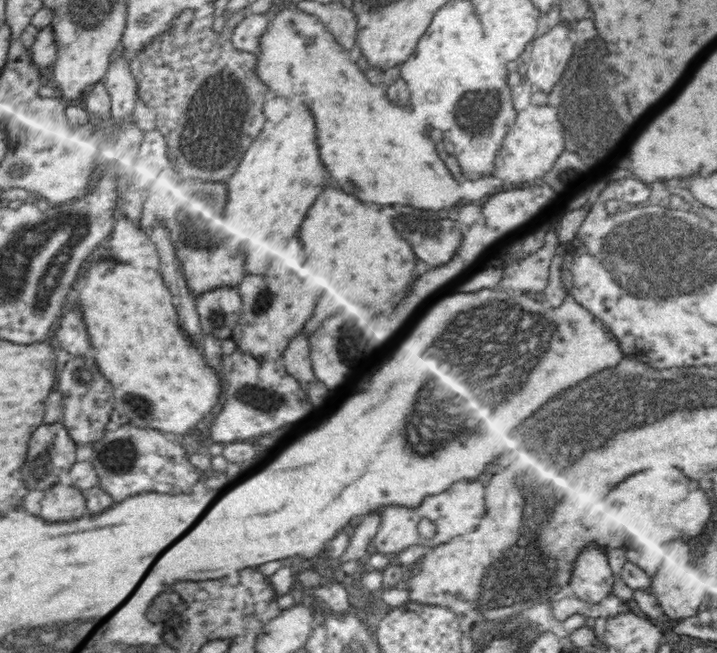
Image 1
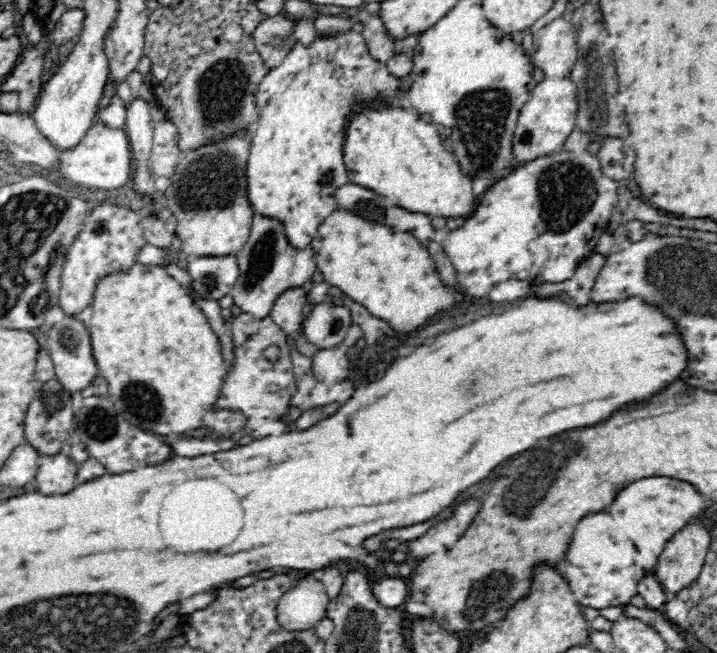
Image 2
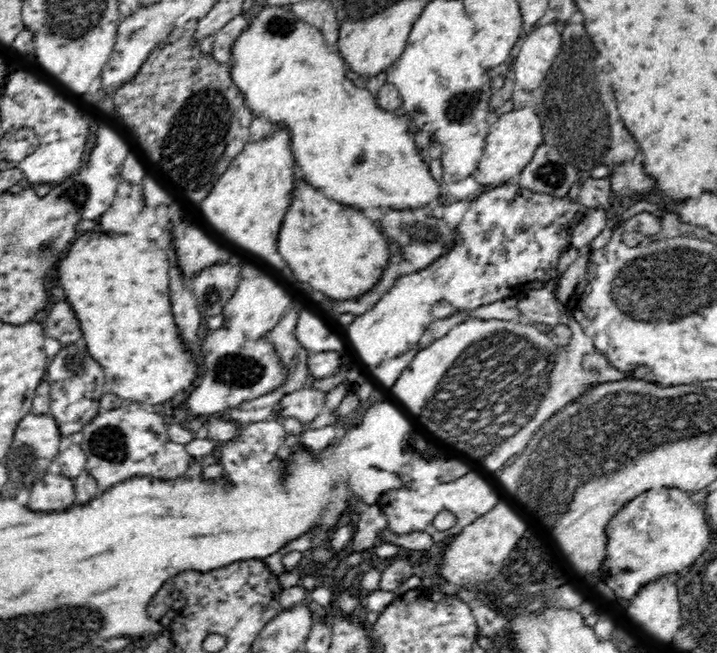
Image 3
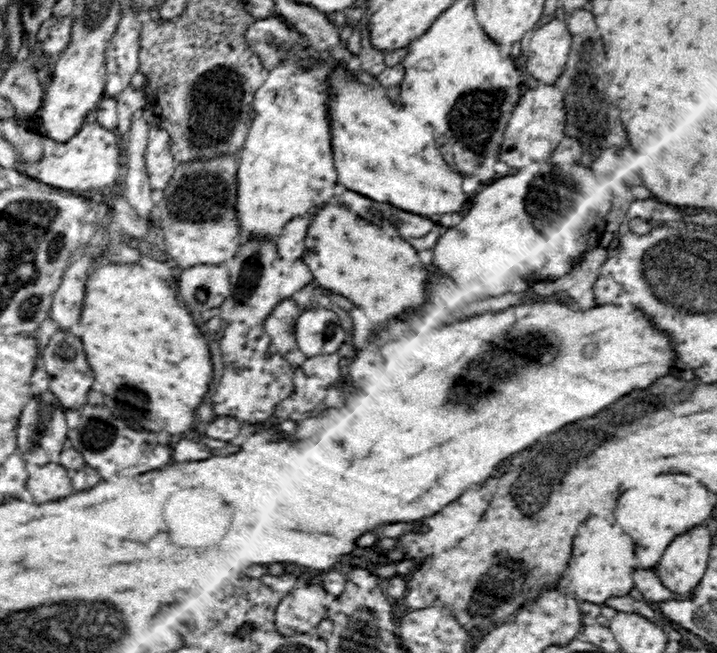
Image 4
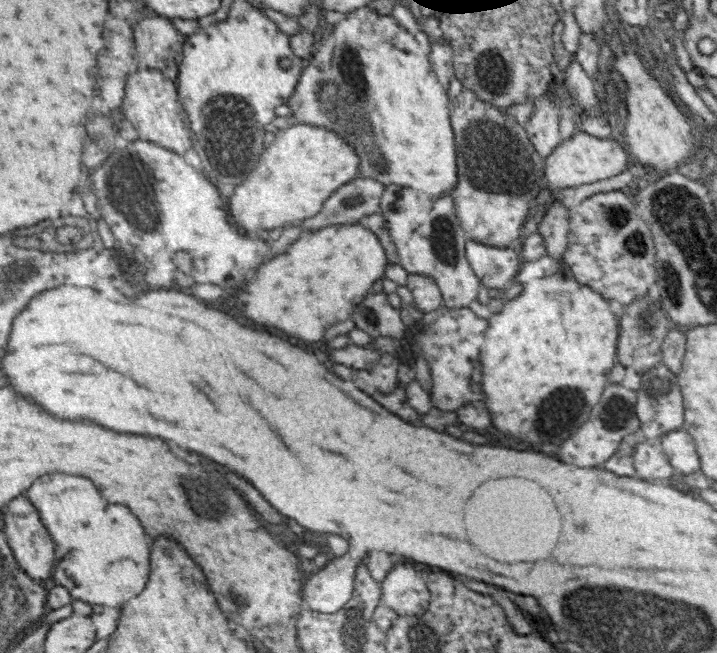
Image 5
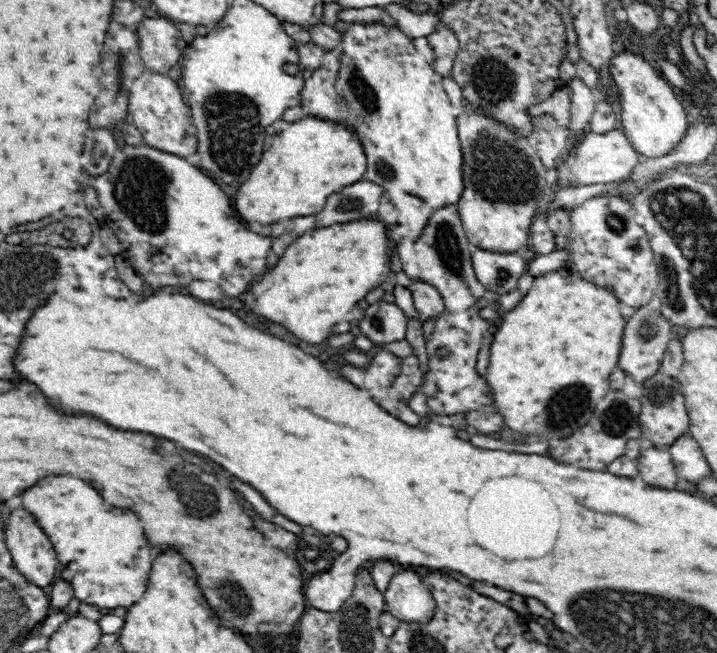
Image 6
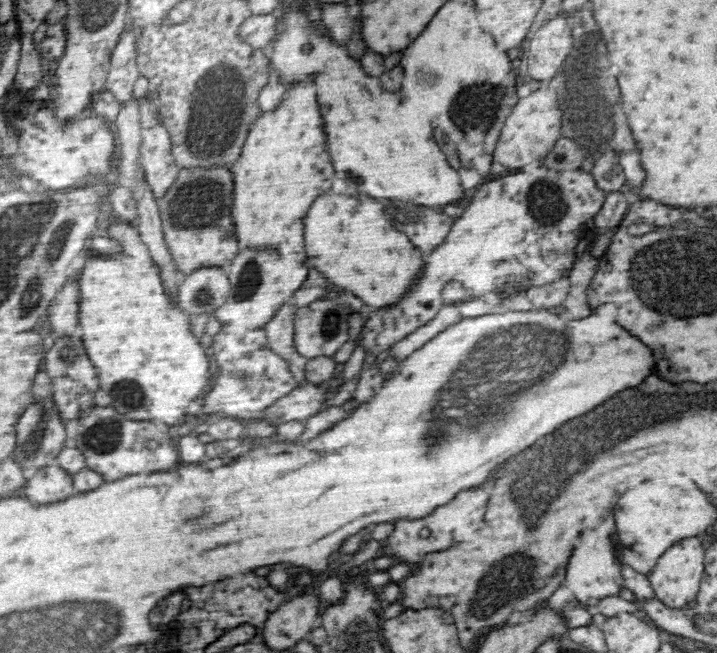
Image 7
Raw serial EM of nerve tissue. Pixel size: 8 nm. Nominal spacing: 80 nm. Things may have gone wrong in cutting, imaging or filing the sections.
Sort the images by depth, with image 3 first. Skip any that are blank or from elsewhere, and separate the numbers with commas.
3, 1, 7, 4, 2, 6, 5

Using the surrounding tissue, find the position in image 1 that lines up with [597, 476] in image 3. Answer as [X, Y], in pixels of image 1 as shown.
[597, 453]

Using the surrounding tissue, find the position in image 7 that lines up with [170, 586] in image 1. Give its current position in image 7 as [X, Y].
[169, 588]

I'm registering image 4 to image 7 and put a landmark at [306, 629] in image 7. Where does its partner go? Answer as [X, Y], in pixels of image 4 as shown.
[310, 625]

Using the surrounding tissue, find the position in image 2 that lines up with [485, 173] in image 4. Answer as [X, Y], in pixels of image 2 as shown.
[489, 169]

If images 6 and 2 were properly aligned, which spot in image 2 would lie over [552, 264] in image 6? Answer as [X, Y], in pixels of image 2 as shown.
[164, 264]

